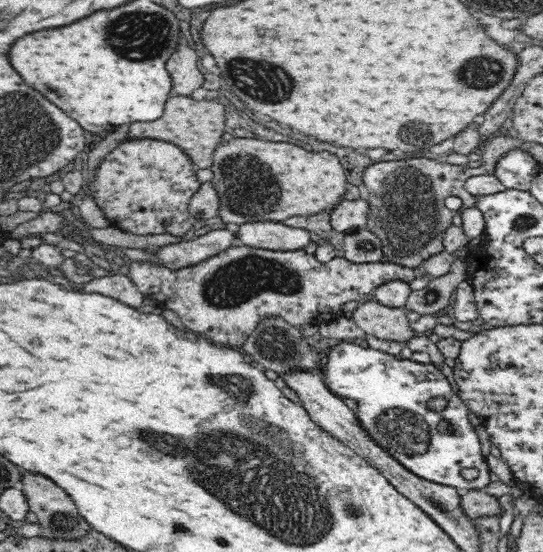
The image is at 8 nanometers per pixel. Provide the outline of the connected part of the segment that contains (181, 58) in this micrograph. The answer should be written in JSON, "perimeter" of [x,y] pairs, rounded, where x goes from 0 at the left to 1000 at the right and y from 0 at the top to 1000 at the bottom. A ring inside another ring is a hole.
{"perimeter":[[[333,76],[328,82],[322,98],[315,98],[315,105],[306,112],[308,127],[319,141],[319,163],[330,170],[350,174],[355,163],[374,152],[374,134],[366,134],[363,101],[348,87],[352,80]]]}

